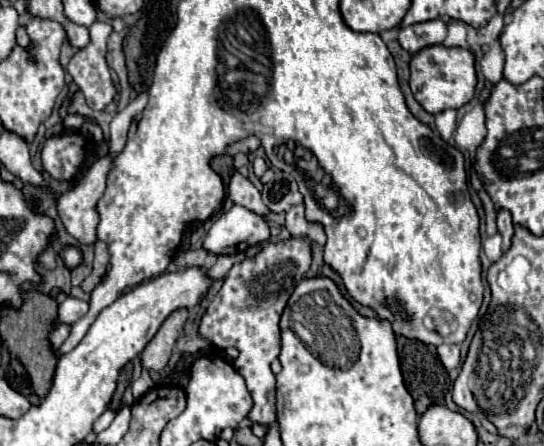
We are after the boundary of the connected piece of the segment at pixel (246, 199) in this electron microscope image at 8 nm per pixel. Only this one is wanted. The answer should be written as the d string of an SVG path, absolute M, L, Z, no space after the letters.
M234 172L230 182L228 182L228 198L234 202L234 204L240 204L260 216L268 216L270 210L266 208L266 204L262 204L262 198L260 198L260 192L254 188L254 184L244 178L242 174Z

